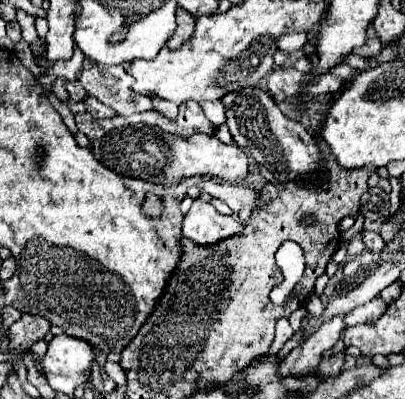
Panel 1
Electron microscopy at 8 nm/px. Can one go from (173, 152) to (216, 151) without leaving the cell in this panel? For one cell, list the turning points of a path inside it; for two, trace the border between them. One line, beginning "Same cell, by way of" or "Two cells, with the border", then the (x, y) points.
Same cell, by way of (195, 153)

